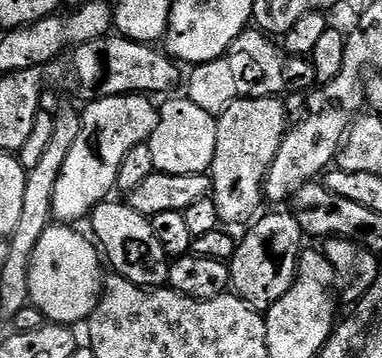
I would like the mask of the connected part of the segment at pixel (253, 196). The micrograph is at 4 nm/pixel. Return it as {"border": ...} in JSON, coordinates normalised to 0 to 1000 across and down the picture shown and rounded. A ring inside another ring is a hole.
{"border":[[[691,268],[675,279],[623,274],[594,293],[586,313],[568,327],[568,394],[563,397],[563,441],[552,472],[558,534],[552,556],[573,587],[581,628],[631,626],[649,603],[675,601],[673,578],[688,570],[688,517],[694,489],[704,483],[720,430],[730,430],[736,388],[751,366],[751,302],[733,277]]]}

